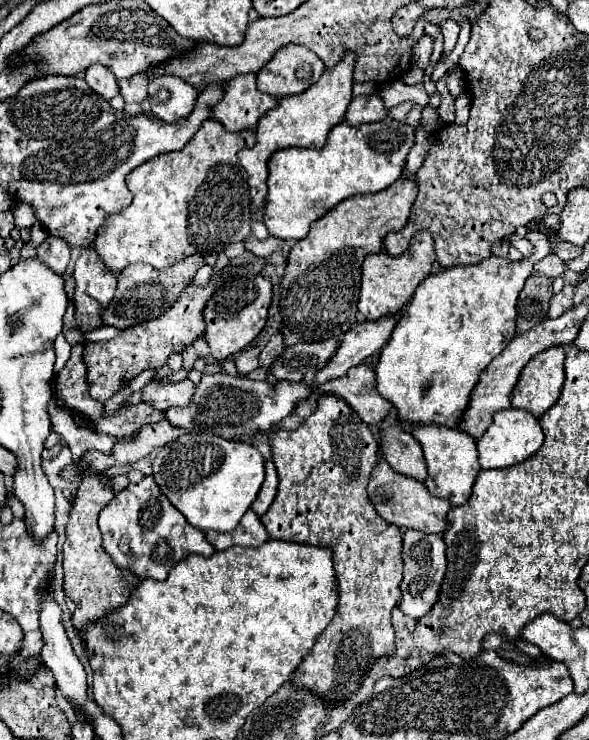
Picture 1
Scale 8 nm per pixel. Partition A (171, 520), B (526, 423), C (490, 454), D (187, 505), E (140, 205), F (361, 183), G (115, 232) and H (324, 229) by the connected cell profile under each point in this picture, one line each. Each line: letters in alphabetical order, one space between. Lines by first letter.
A
B C
D
E G
F
H

